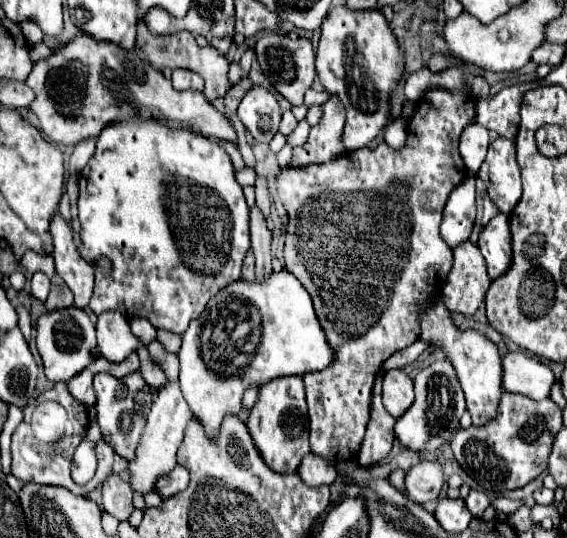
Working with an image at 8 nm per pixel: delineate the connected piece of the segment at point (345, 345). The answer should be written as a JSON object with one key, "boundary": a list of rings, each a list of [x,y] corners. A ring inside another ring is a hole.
{"boundary":[[[431,89],[417,103],[417,113],[407,123],[405,149],[395,151],[387,143],[379,143],[375,149],[363,147],[319,165],[281,167],[275,175],[277,193],[289,215],[283,251],[285,267],[311,295],[317,319],[335,355],[333,363],[323,371],[303,375],[311,423],[311,453],[329,463],[349,461],[359,451],[369,423],[375,371],[393,353],[409,347],[417,339],[415,309],[421,297],[435,297],[449,275],[453,251],[441,241],[437,229],[449,193],[465,177],[465,165],[457,147],[461,131],[473,123],[473,99],[469,91],[451,93]]]}

